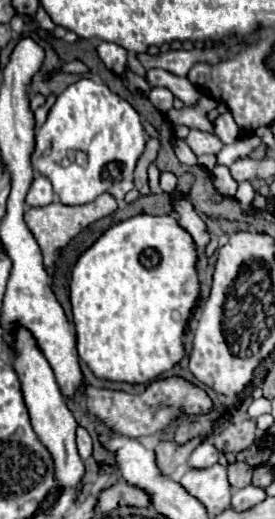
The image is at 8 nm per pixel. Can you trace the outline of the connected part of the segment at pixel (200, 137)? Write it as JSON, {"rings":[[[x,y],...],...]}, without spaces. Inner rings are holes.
{"rings":[[[190,129],[188,137],[186,137],[186,143],[190,145],[190,149],[192,149],[196,155],[218,153],[218,151],[222,149],[222,145],[224,145],[214,133],[198,131],[198,129]]]}

